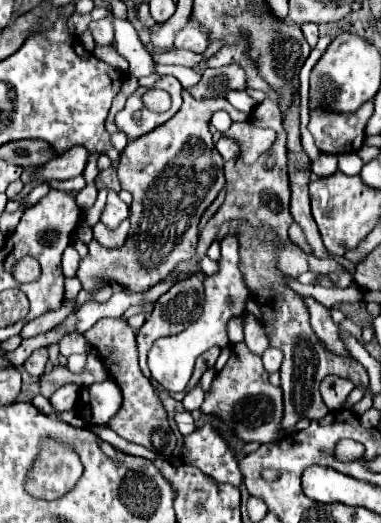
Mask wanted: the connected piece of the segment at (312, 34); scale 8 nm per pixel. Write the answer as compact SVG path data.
M301 24L301 30L309 42L311 48L317 46L317 40L319 40L319 30L317 30L317 24Z

